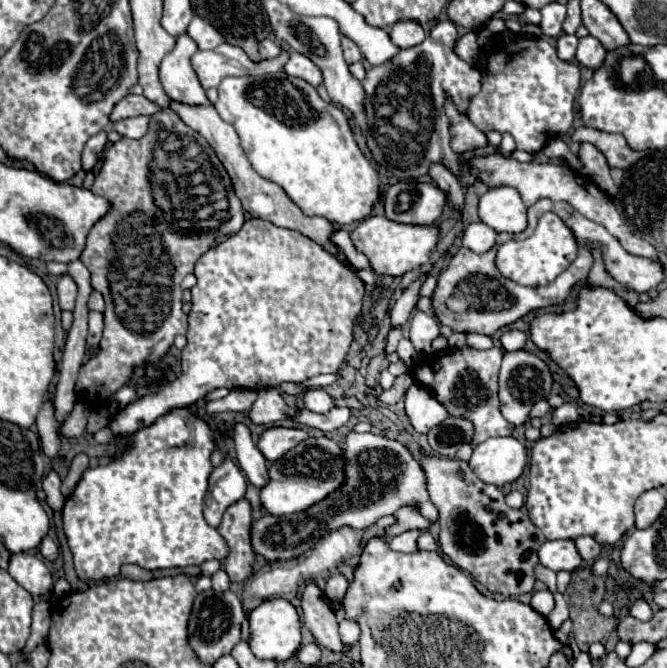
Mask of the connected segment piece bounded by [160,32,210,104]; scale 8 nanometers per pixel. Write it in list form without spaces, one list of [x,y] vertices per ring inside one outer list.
[[[186,32],[180,34],[176,38],[176,46],[164,56],[160,64],[160,82],[164,86],[164,92],[176,102],[210,104],[196,72],[190,66],[190,58],[196,50],[196,42]]]

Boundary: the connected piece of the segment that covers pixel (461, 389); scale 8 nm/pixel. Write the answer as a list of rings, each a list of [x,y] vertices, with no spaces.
[[[462,348],[450,350],[446,354],[434,356],[432,360],[424,360],[416,372],[416,380],[426,388],[436,392],[436,398],[448,408],[452,416],[464,416],[472,420],[476,428],[476,436],[472,444],[480,444],[492,436],[510,436],[514,426],[500,414],[500,400],[498,400],[498,370],[500,370],[502,350],[476,350],[476,348]]]

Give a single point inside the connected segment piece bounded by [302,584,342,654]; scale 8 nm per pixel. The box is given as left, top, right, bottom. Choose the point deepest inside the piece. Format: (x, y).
(320, 620)

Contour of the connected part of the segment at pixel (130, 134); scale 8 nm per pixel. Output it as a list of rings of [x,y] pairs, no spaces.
[[[136,116],[136,118],[120,120],[112,128],[126,138],[142,138],[148,132],[148,124],[150,124],[148,116]]]

